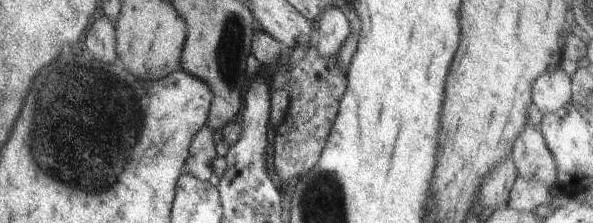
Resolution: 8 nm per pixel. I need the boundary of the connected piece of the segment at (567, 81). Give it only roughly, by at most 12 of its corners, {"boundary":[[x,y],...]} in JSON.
{"boundary":[[559,67],[532,83],[532,103],[553,112],[571,96],[571,76]]}

